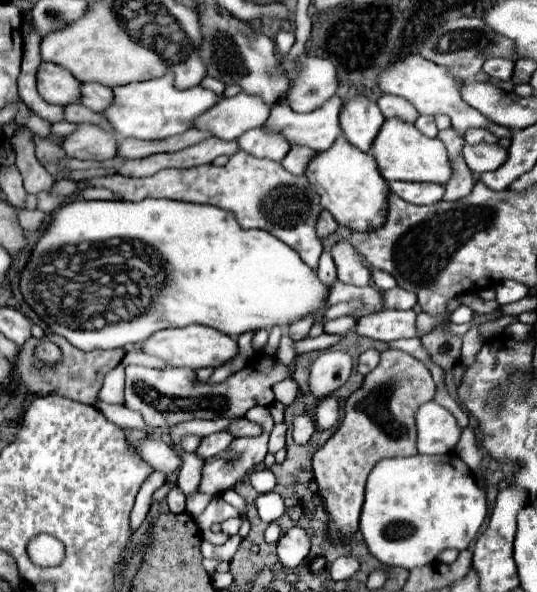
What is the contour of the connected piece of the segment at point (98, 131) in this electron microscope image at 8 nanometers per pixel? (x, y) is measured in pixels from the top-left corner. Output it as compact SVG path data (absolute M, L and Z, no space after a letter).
M79 124L73 134L63 138L63 150L69 158L109 160L117 152L117 134L113 130L103 130L101 126Z

